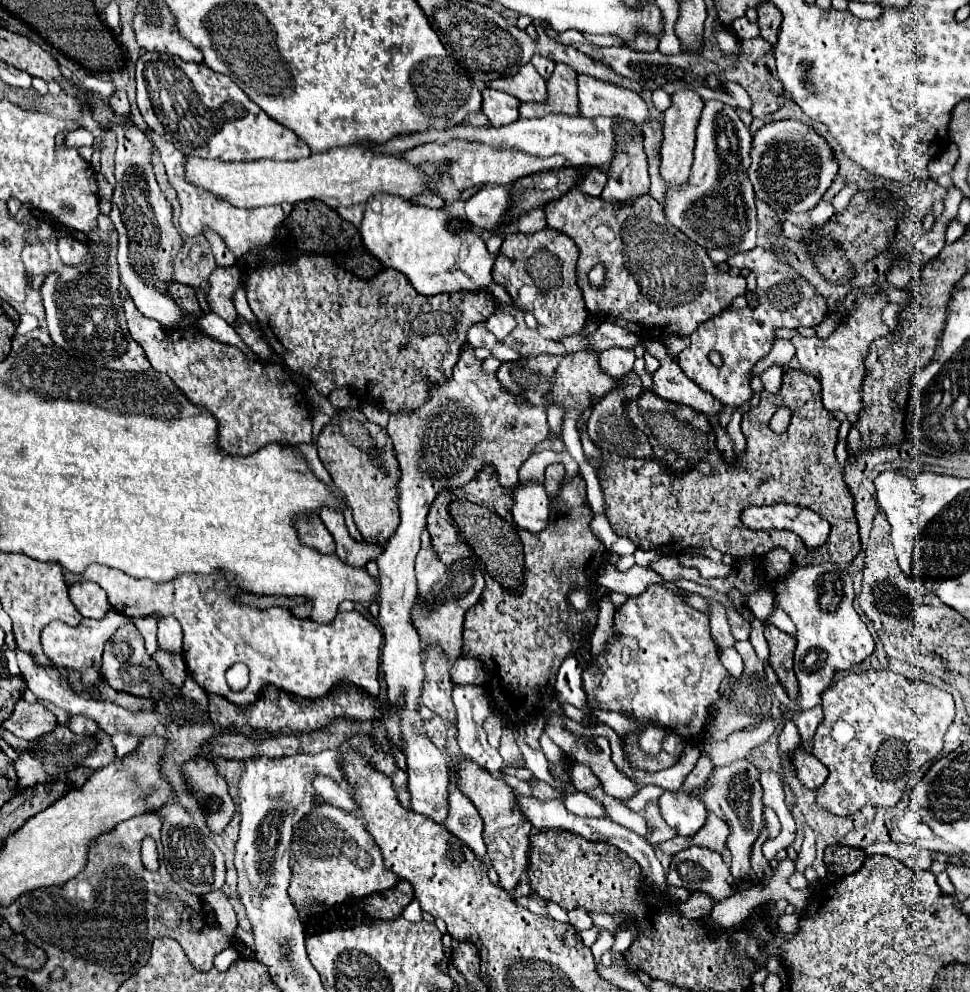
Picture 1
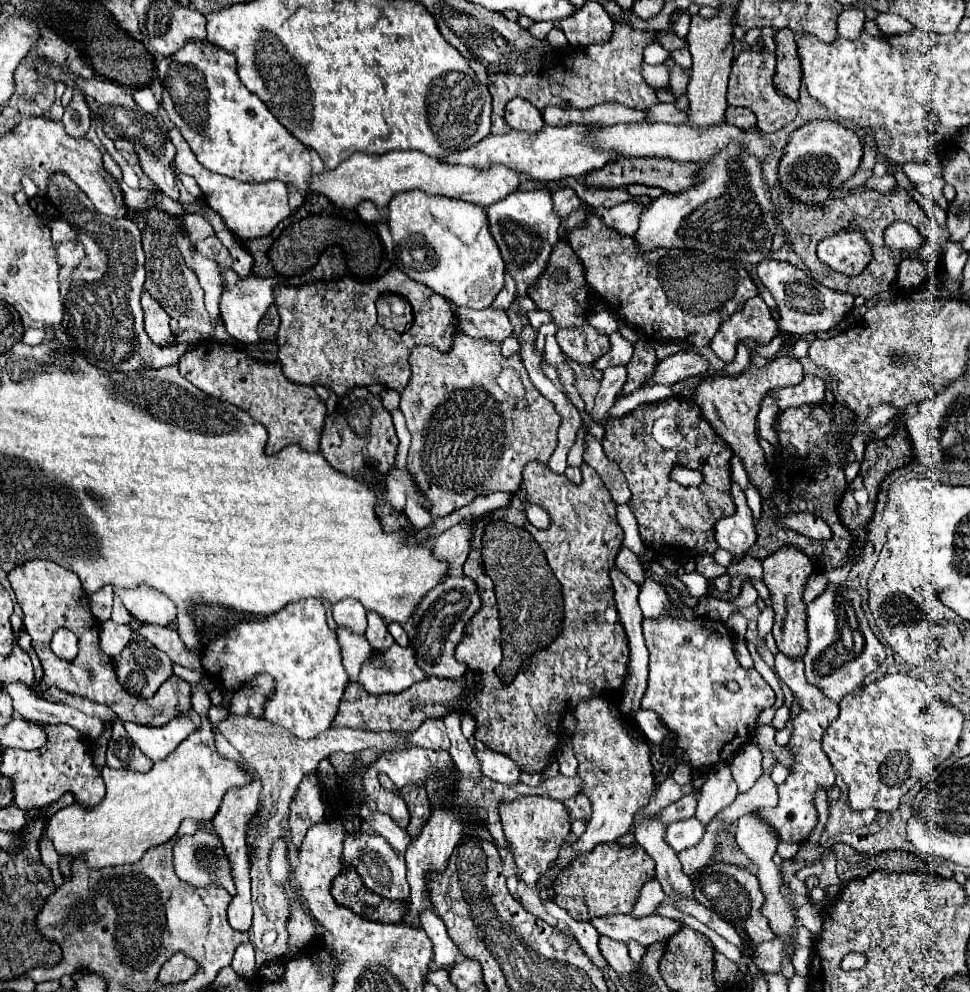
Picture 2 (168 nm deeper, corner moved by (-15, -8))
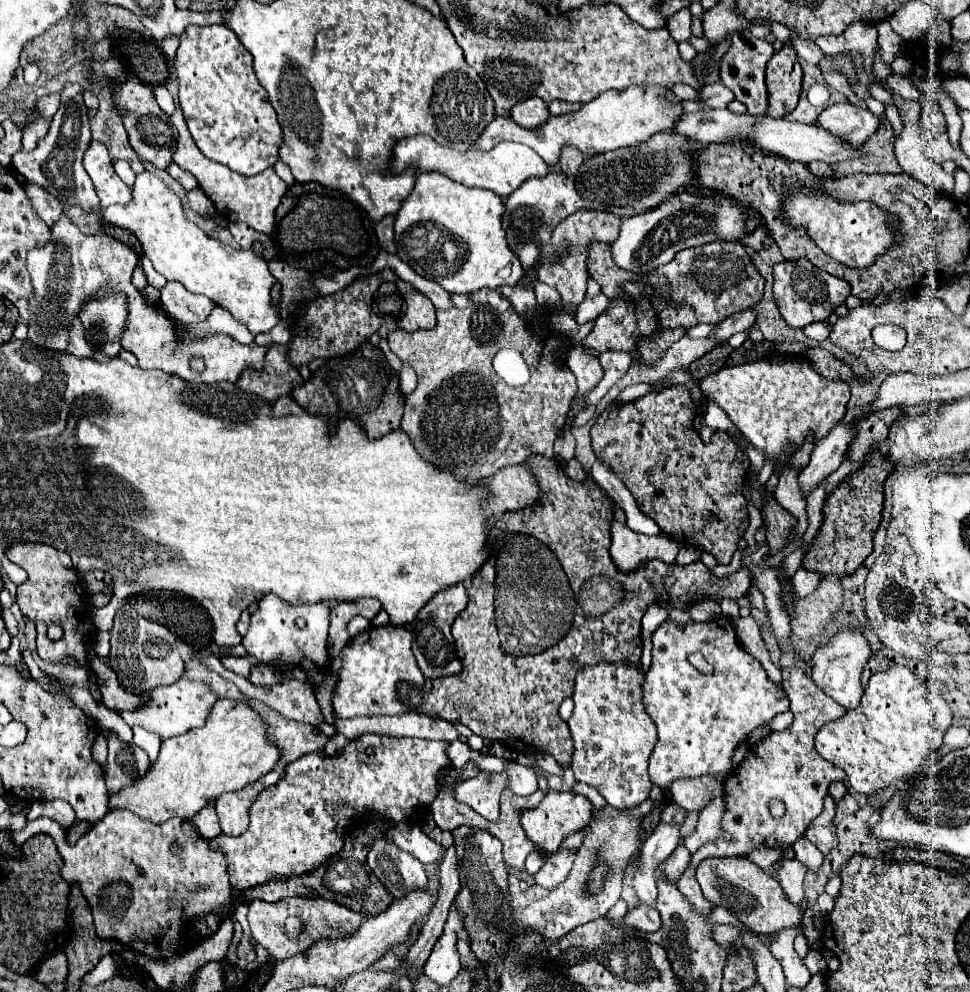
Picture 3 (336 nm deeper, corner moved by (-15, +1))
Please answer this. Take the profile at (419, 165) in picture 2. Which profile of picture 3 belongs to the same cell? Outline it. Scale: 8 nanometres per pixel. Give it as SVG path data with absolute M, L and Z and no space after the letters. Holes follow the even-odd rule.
M415 135L415 137L401 139L395 145L391 165L393 165L395 173L401 173L409 165L415 165L419 173L421 171L439 171L439 173L447 175L449 179L453 179L457 183L463 183L467 187L479 187L479 189L493 191L503 199L507 199L527 179L545 177L547 173L555 171L555 165L547 165L545 161L541 161L541 157L533 149L529 149L529 147L525 147L521 143L499 143L491 151L469 149L465 153L459 153L455 149L437 145L427 135Z

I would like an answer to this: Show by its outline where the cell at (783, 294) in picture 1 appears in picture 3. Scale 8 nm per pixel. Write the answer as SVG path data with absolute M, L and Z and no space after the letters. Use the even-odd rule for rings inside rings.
M807 259L777 263L773 267L773 277L775 277L773 285L775 303L789 327L807 327L815 321L827 321L827 317L851 295L851 285L845 279L821 271Z

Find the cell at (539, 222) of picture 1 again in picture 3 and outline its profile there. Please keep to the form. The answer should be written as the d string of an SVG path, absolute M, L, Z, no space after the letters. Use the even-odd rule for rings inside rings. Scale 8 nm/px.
M565 145L563 153L559 157L559 167L565 175L575 175L577 169L583 163L583 153L579 153L579 149L575 149L573 145Z

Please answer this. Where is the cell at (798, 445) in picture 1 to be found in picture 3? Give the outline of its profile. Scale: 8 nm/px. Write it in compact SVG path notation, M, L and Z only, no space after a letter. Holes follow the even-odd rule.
M683 385L667 387L667 389L659 391L659 393L649 393L649 395L645 395L645 397L639 397L639 399L627 403L627 405L619 405L619 407L611 405L603 415L599 415L597 423L593 425L593 429L591 429L591 445L593 445L595 455L597 455L603 463L607 463L607 467L609 467L615 475L621 477L621 481L625 483L625 487L627 487L627 489L631 491L631 495L635 497L639 509L641 509L647 517L651 517L651 519L661 527L661 531L663 531L665 535L673 537L673 539L679 541L681 545L693 545L693 547L699 547L699 549L711 553L711 555L713 555L719 563L723 563L723 565L727 565L727 563L731 561L733 553L735 553L737 547L739 547L741 537L743 537L745 531L747 531L747 499L745 499L745 495L743 495L743 487L745 487L745 475L747 475L747 471L749 471L749 460L742 461L738 458L738 456L746 455L739 450L735 441L733 441L733 437L731 437L729 433L715 431L715 433L711 435L711 439L709 439L707 443L703 443L699 431L695 429L695 405L693 405L693 401L691 401L691 395L689 395L689 389L687 389L687 387L683 387Z

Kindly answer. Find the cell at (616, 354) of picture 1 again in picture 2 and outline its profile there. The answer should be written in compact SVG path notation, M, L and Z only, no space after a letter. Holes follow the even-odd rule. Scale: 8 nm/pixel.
M611 366L603 372L601 390L599 390L599 396L597 396L597 404L593 408L595 420L601 418L611 408L613 398L621 392L625 380L627 380L627 368L625 366Z

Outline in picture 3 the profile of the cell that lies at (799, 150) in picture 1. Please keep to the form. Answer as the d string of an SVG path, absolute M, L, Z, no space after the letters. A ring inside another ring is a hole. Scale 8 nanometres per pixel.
M845 101L827 107L819 115L817 125L845 141L851 141L853 145L863 145L879 129L881 119L869 109L859 109Z

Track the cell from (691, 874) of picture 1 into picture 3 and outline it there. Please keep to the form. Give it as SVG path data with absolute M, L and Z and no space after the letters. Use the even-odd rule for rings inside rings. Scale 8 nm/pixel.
M713 857L699 863L695 871L695 879L701 885L703 895L715 903L717 907L725 907L739 917L751 931L755 933L777 933L785 927L801 929L803 909L791 901L783 893L779 881L755 867L753 861L745 861L745 857Z

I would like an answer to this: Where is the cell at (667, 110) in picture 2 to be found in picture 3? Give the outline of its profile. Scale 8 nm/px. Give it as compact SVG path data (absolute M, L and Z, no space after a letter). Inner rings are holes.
M711 83L711 85L705 85L701 91L701 101L705 103L705 107L711 107L711 109L717 109L717 107L727 107L735 95L723 85L723 83Z

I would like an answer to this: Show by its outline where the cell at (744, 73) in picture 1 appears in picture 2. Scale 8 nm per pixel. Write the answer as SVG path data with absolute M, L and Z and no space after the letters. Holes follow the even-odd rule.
M765 48L759 52L753 50L745 50L741 52L735 62L733 62L733 70L729 76L729 88L727 88L727 102L731 106L743 106L749 108L751 112L755 112L757 116L757 126L763 134L767 132L775 132L781 130L783 126L791 124L799 112L799 102L783 96L781 92L777 92L775 84L773 84L773 76L775 76L775 54L767 52Z

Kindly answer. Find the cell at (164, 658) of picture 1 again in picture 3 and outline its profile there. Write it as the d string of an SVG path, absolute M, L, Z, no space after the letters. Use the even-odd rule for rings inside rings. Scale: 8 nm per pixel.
M43 543L13 545L11 549L7 549L5 555L11 563L15 563L27 571L27 581L17 587L17 605L19 605L21 613L37 625L37 653L39 653L39 657L45 661L59 661L69 655L77 657L77 661L81 661L87 669L91 669L97 675L103 703L117 713L121 713L125 709L133 711L137 705L141 705L145 697L127 693L117 683L113 669L109 665L103 665L95 657L95 653L85 645L85 635L81 633L79 627L93 629L93 623L91 623L89 611L83 607L83 601L77 593L77 589L81 589L81 579L79 579L79 573L73 569L71 557L65 551L59 551L59 549L55 549L51 545L43 545ZM53 623L63 627L63 637L59 641L51 641L47 637L47 629Z

